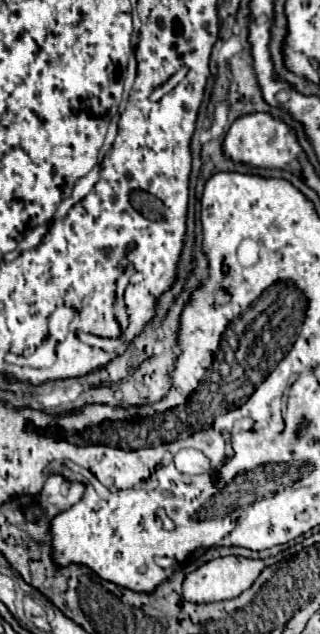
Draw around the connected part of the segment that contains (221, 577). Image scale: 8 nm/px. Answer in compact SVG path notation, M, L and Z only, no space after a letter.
M234 555L212 559L208 563L200 565L196 571L186 575L186 579L182 583L182 595L190 603L210 603L210 601L234 599L256 581L256 577L260 575L260 571L264 567L268 567L276 561L278 561L278 557L268 557L262 561L262 559L246 559L246 557L234 557Z

